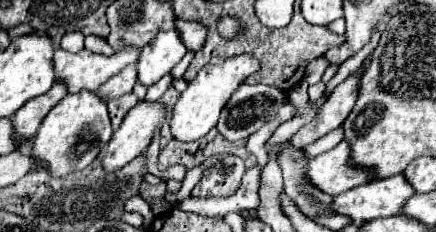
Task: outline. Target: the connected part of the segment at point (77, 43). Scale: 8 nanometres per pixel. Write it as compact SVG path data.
M69 32L67 36L63 36L61 40L61 48L67 48L69 52L81 52L83 50L83 34L79 32Z

